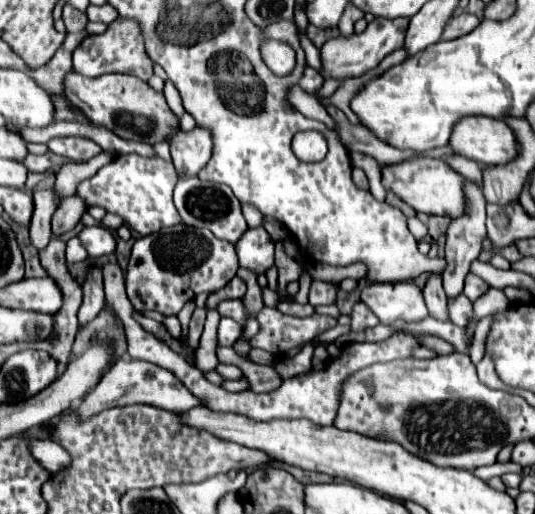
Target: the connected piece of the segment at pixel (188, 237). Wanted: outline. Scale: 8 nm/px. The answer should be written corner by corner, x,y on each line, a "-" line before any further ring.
177,224
143,236
133,244
125,274
127,296
137,312
157,310
163,316
169,316
177,314
197,294
221,290
237,274
237,270
239,264
233,244
215,238
207,228

